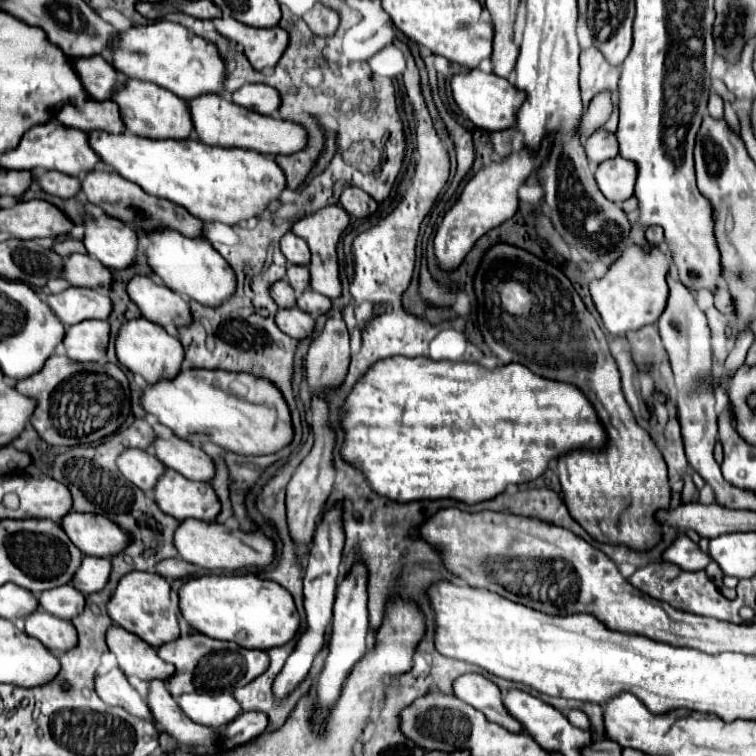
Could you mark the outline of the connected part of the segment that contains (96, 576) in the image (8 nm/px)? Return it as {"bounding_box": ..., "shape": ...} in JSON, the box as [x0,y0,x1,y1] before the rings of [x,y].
{"bounding_box":[72,557,112,595],"shape":[[[84,557],[84,563],[80,565],[76,579],[72,579],[72,585],[84,595],[100,593],[110,579],[110,571],[112,571],[112,563],[108,559]]]}

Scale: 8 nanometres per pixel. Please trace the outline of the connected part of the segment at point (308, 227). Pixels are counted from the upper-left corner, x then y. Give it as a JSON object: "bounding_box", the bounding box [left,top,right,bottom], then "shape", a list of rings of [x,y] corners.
{"bounding_box":[294,205,350,299],"shape":[[[332,205],[332,207],[324,207],[320,209],[318,213],[312,213],[312,215],[306,215],[302,217],[296,225],[294,225],[294,233],[300,235],[302,239],[308,241],[310,245],[310,251],[312,251],[312,263],[310,263],[310,273],[312,273],[312,289],[330,297],[330,299],[336,299],[342,295],[342,283],[340,283],[340,267],[338,267],[338,255],[336,255],[336,247],[338,247],[338,241],[340,241],[340,235],[346,231],[346,227],[350,225],[350,217],[348,213],[338,207],[338,205]]]}

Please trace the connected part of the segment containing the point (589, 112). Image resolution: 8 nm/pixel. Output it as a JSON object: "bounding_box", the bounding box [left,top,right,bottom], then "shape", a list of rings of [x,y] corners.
{"bounding_box":[578,91,614,137],"shape":[[[600,91],[598,95],[594,95],[580,117],[578,137],[590,137],[596,129],[602,129],[602,125],[610,119],[612,109],[614,109],[612,91]]]}

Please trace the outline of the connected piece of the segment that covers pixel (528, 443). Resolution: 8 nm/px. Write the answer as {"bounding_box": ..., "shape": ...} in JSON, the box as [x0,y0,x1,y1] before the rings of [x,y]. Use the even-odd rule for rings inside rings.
{"bounding_box":[342,357,608,505],"shape":[[[428,357],[382,359],[376,365],[372,365],[372,369],[354,385],[354,389],[350,391],[350,395],[346,399],[344,417],[342,417],[346,441],[342,447],[342,457],[366,475],[372,489],[376,489],[380,495],[390,497],[394,501],[408,503],[408,501],[418,501],[418,499],[444,499],[444,497],[448,497],[448,499],[458,499],[458,501],[472,505],[472,503],[494,499],[496,495],[504,493],[506,487],[512,483],[520,485],[520,483],[528,483],[528,481],[538,479],[548,469],[550,461],[556,461],[560,455],[564,455],[568,451],[576,451],[576,449],[584,449],[584,447],[586,449],[592,447],[592,451],[602,451],[604,443],[608,443],[608,435],[602,427],[602,421],[598,419],[598,413],[592,407],[594,405],[588,401],[588,397],[576,385],[540,377],[520,363],[508,363],[508,365],[502,365],[496,369],[486,369],[478,363],[432,361]]]}

